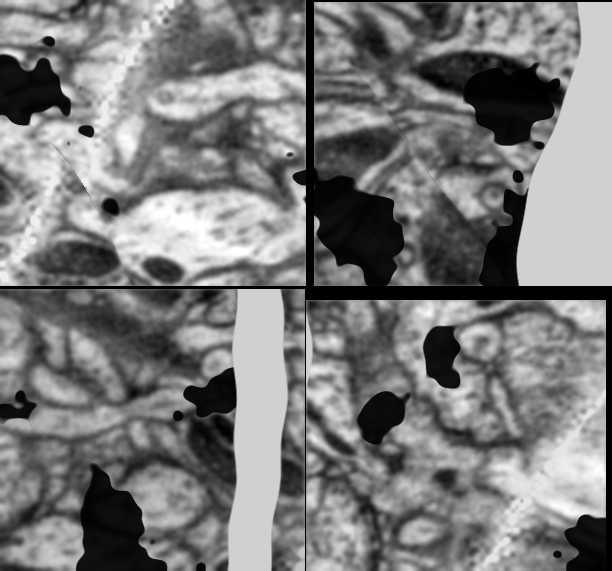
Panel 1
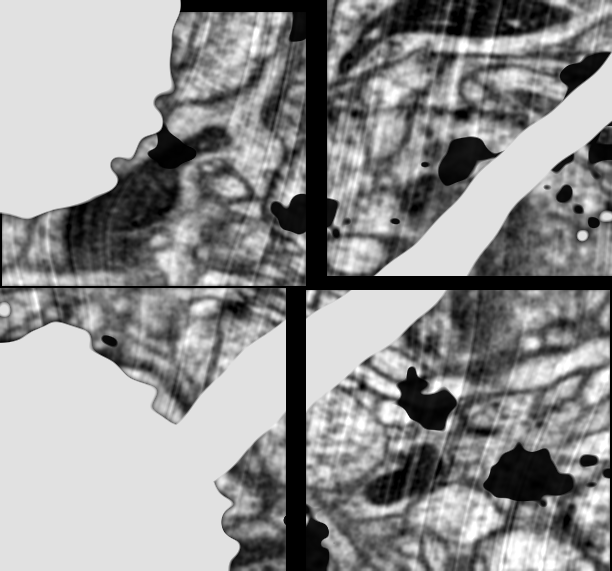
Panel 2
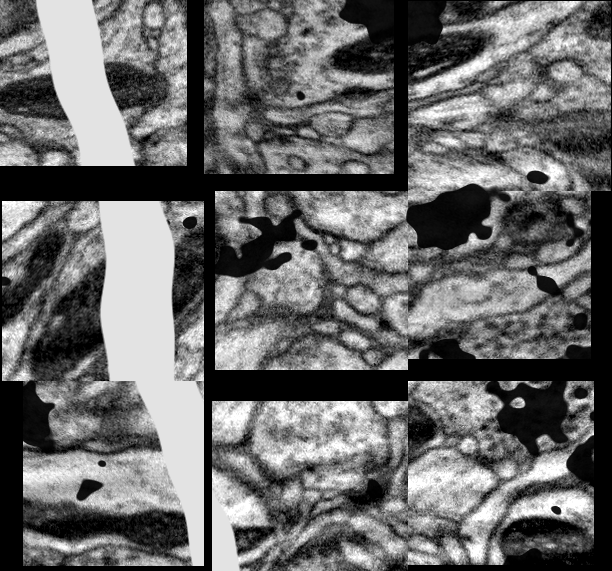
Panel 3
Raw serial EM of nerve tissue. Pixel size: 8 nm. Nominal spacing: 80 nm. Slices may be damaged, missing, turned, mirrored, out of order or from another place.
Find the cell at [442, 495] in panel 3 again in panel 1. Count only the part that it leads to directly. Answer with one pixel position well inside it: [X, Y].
[156, 500]

